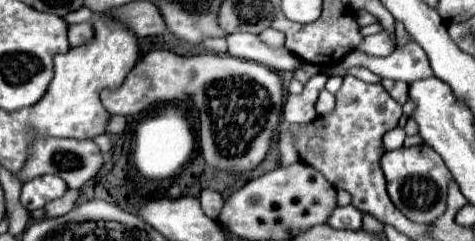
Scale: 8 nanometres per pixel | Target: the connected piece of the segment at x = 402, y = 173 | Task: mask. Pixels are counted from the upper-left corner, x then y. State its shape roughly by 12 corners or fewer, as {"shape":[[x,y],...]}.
{"shape":[[427,144],[385,152],[391,202],[429,224],[453,180]]}

